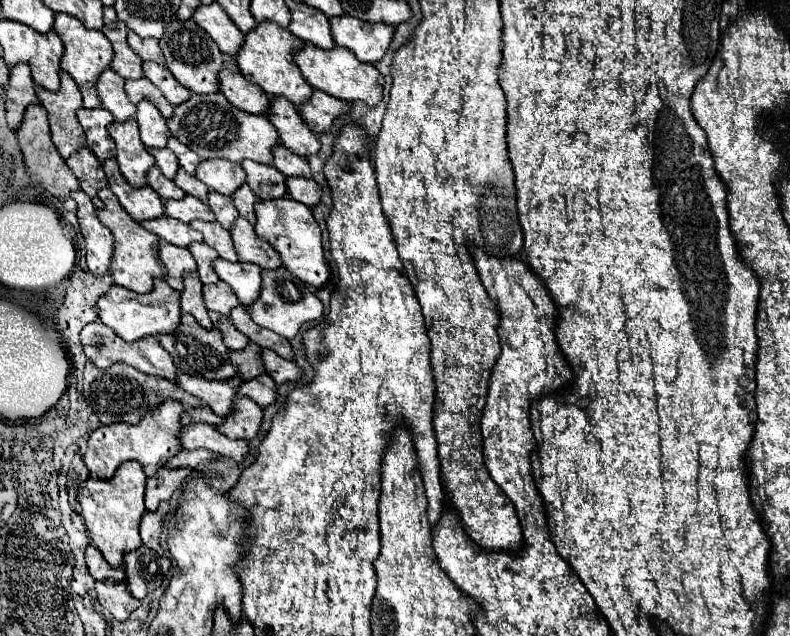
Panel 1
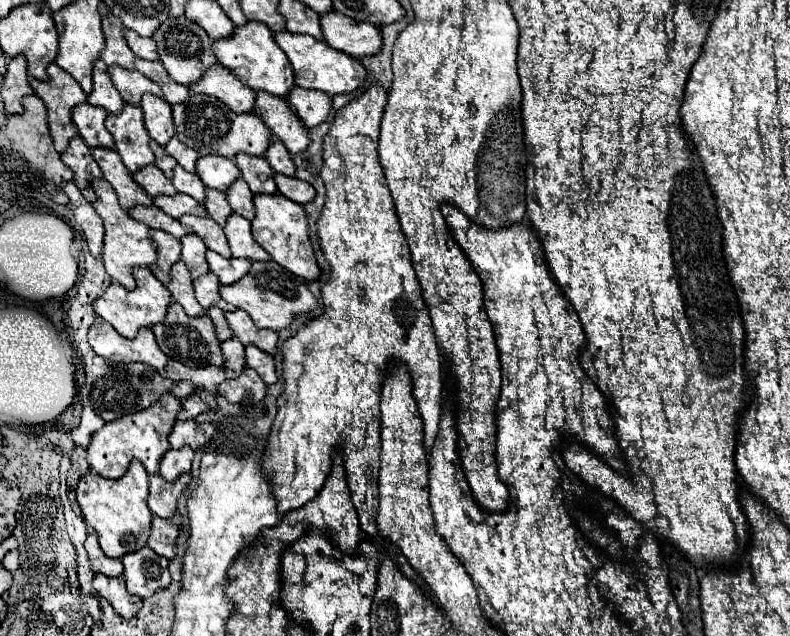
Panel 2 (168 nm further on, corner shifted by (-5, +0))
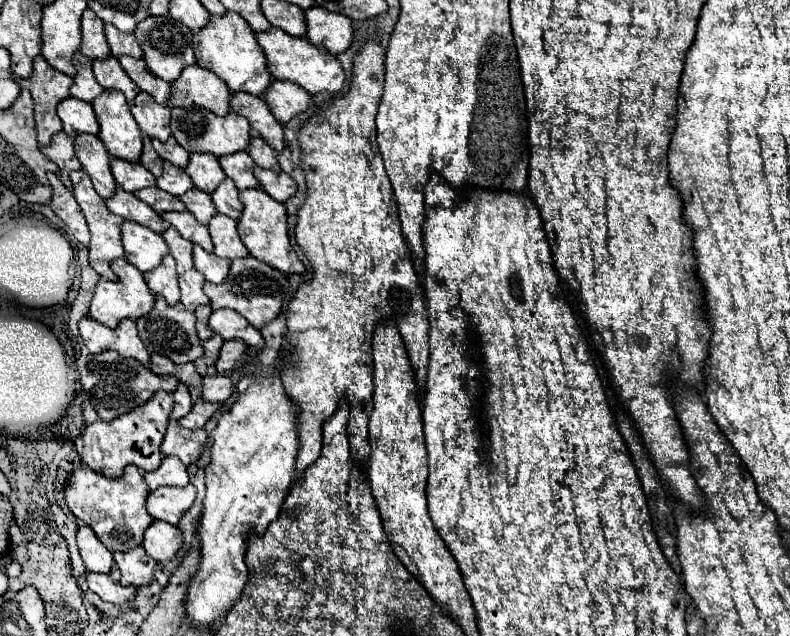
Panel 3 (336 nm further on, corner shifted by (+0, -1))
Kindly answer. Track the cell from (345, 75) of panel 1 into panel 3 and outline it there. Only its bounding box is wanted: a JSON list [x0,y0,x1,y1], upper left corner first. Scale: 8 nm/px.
[256,28,344,94]

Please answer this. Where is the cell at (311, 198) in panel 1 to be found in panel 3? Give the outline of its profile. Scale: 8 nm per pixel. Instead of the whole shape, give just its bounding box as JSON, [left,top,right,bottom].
[254,168,296,202]

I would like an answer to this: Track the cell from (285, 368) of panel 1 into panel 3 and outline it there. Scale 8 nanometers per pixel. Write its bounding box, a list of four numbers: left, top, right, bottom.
[216,340,250,374]

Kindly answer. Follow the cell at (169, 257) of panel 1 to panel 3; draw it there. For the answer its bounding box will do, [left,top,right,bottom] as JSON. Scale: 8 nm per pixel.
[122,222,170,272]

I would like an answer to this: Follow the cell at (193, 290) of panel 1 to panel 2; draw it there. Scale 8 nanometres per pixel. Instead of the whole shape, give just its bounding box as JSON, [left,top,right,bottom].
[167,261,205,317]

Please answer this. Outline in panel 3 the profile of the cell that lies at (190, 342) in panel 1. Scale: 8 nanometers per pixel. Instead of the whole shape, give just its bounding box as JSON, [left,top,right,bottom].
[136,296,202,366]

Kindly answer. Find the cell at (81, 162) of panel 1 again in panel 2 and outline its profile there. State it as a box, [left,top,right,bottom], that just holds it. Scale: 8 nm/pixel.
[61,135,101,203]

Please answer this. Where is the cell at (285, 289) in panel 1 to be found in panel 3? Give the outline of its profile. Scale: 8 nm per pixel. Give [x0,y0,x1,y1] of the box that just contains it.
[204,256,290,328]

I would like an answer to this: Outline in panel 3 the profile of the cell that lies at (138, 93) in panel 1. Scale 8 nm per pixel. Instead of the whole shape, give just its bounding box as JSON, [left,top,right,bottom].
[92,56,140,102]

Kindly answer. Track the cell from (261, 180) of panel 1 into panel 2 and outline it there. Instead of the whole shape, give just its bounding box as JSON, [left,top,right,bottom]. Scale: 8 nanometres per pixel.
[235,153,277,195]

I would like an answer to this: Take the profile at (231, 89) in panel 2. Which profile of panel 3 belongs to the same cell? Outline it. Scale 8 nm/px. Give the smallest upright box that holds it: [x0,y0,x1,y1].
[170,66,232,116]

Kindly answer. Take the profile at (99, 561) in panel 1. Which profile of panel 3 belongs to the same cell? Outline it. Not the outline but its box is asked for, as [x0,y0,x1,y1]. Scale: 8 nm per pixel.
[76,524,116,572]

